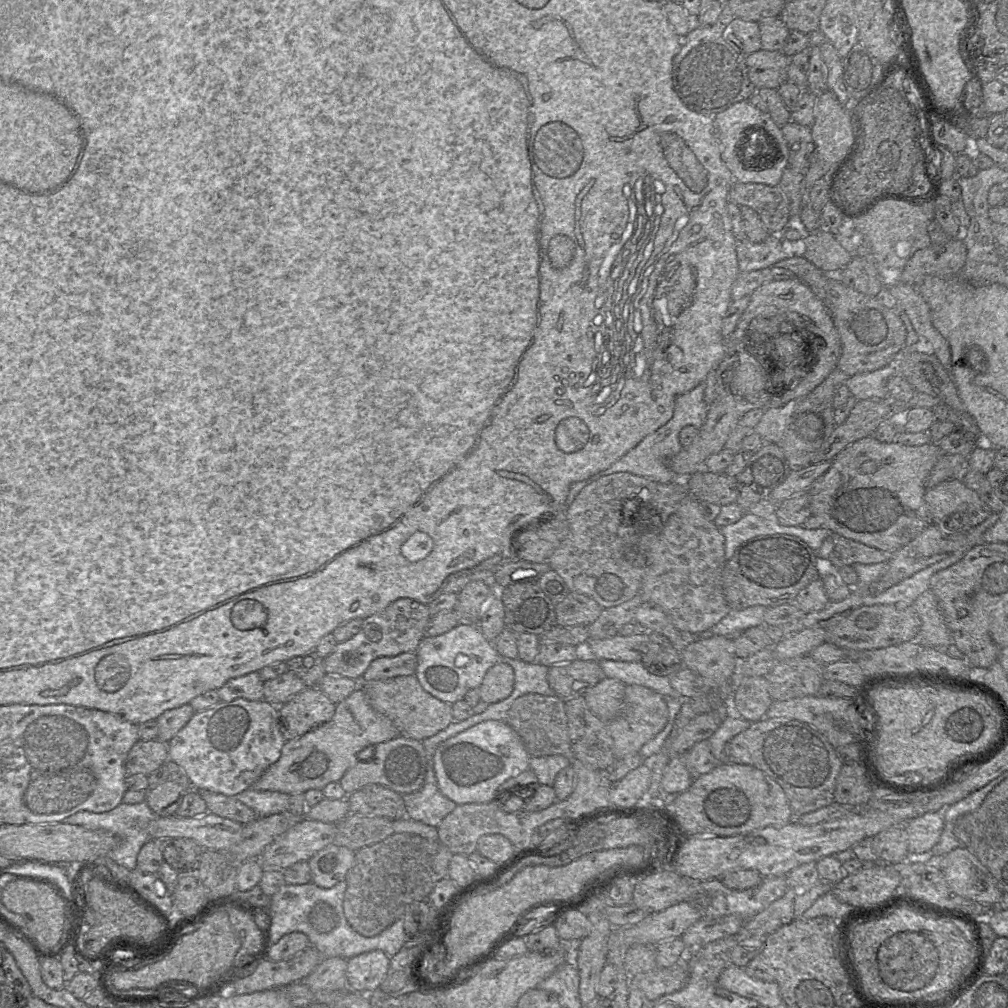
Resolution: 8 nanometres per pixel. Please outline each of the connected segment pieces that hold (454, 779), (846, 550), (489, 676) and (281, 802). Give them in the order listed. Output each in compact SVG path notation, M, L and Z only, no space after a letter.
M505 721L481 722L441 743L434 756L440 791L457 805L489 803L506 780L529 769L530 755L516 731Z
M840 535L833 536L834 548L828 558L828 565L838 569L846 565L876 564L888 562L890 555L884 551L866 546Z
M503 662L492 666L478 687L480 701L487 704L500 702L510 696L514 688L514 670Z
M247 789L234 796L254 810L258 817L266 817L289 810L290 795L277 791L257 791Z

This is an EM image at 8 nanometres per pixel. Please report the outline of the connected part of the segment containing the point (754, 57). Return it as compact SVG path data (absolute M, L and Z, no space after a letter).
M758 50L746 57L747 73L757 89L778 89L788 80L790 57L779 51Z

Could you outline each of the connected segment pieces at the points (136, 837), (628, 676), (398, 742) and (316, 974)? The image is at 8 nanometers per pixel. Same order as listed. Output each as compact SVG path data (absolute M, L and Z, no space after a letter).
M127 790L124 793L122 803L114 809L104 813L93 813L89 811L79 811L63 822L72 825L79 825L91 830L101 830L112 833L119 838L117 847L107 853L107 857L113 862L126 867L128 870L137 868L137 855L145 843L151 840L147 831L147 826L150 821L159 818L148 804L145 802L146 791L131 791Z
M600 660L605 677L617 679L625 685L640 685L652 689L666 698L682 699L670 685L669 677L650 673L641 662Z
M398 736L390 741L374 745L373 754L369 761L359 761L357 754L356 764L347 770L339 783L341 784L343 790L346 792L346 795L350 795L368 784L381 784L401 795L406 795L420 790L424 784L425 776L426 756L422 741L404 736Z
M340 957L324 958L304 980L314 991L346 991L347 960Z

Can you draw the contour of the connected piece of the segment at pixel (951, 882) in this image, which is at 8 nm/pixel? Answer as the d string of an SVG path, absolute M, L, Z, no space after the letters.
M964 847L942 857L941 872L951 890L961 897L994 905L1003 894L988 869Z

